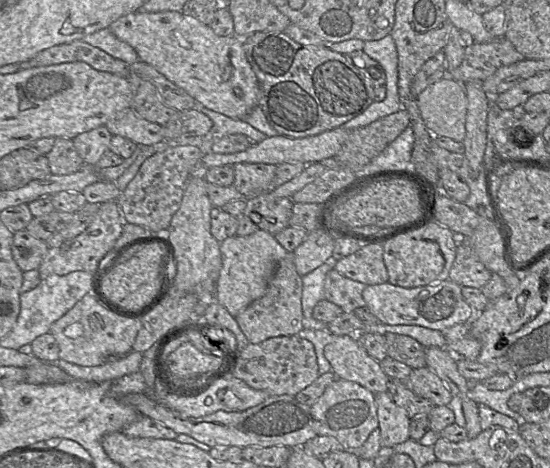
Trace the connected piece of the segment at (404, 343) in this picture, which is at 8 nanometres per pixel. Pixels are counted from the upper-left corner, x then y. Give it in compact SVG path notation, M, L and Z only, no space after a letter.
M395 333L385 334L388 357L413 369L427 366L426 348L412 337Z

